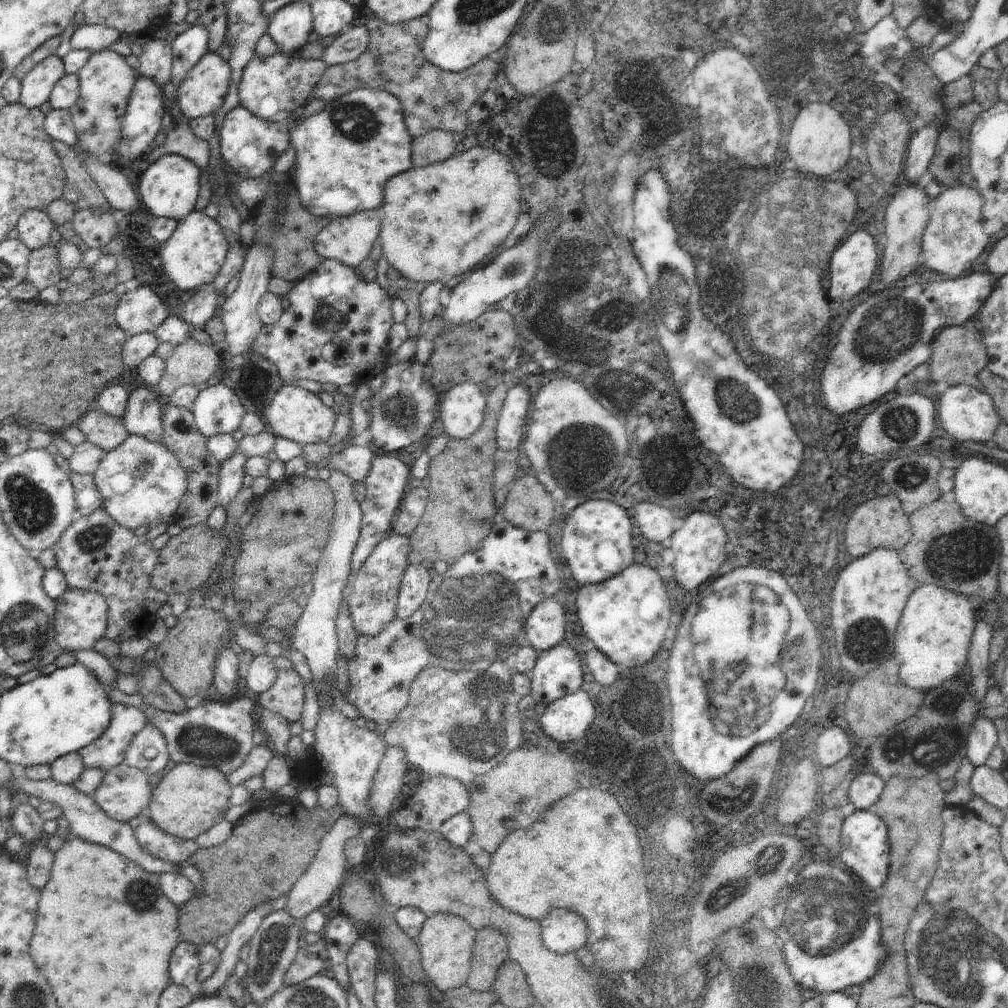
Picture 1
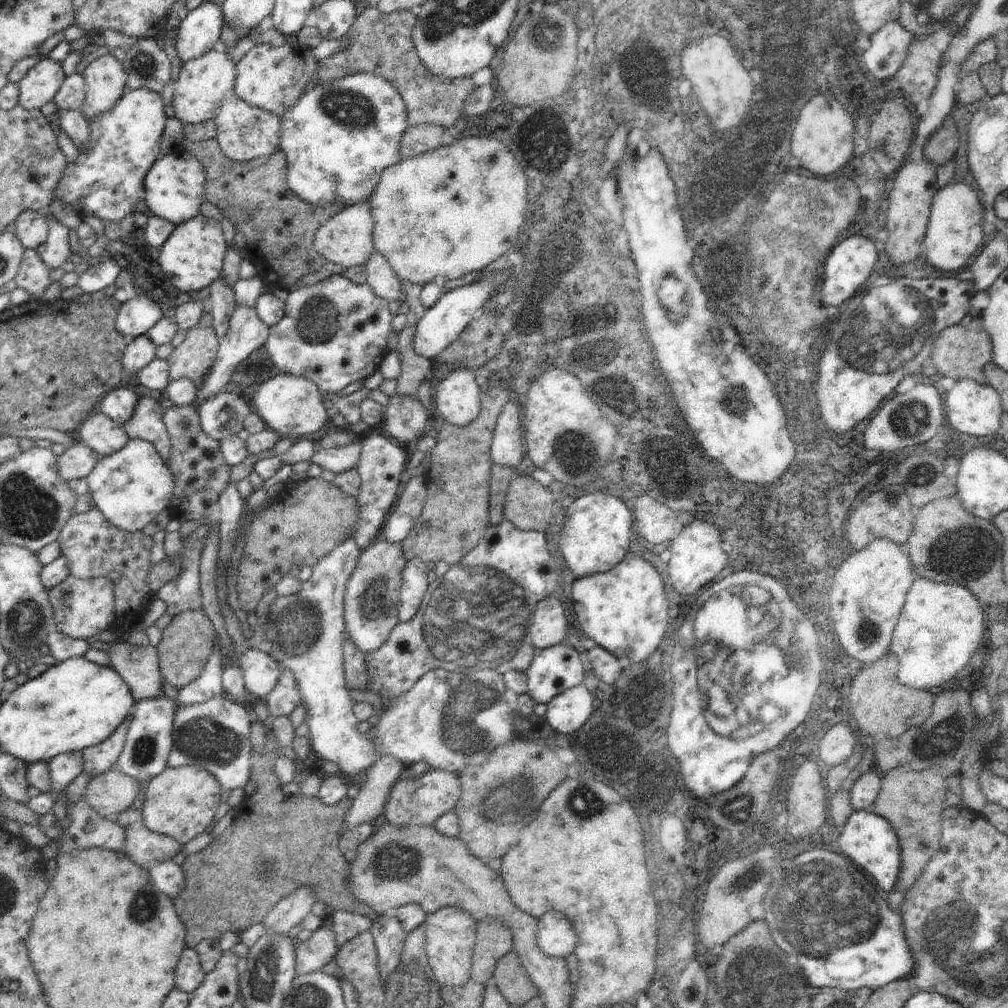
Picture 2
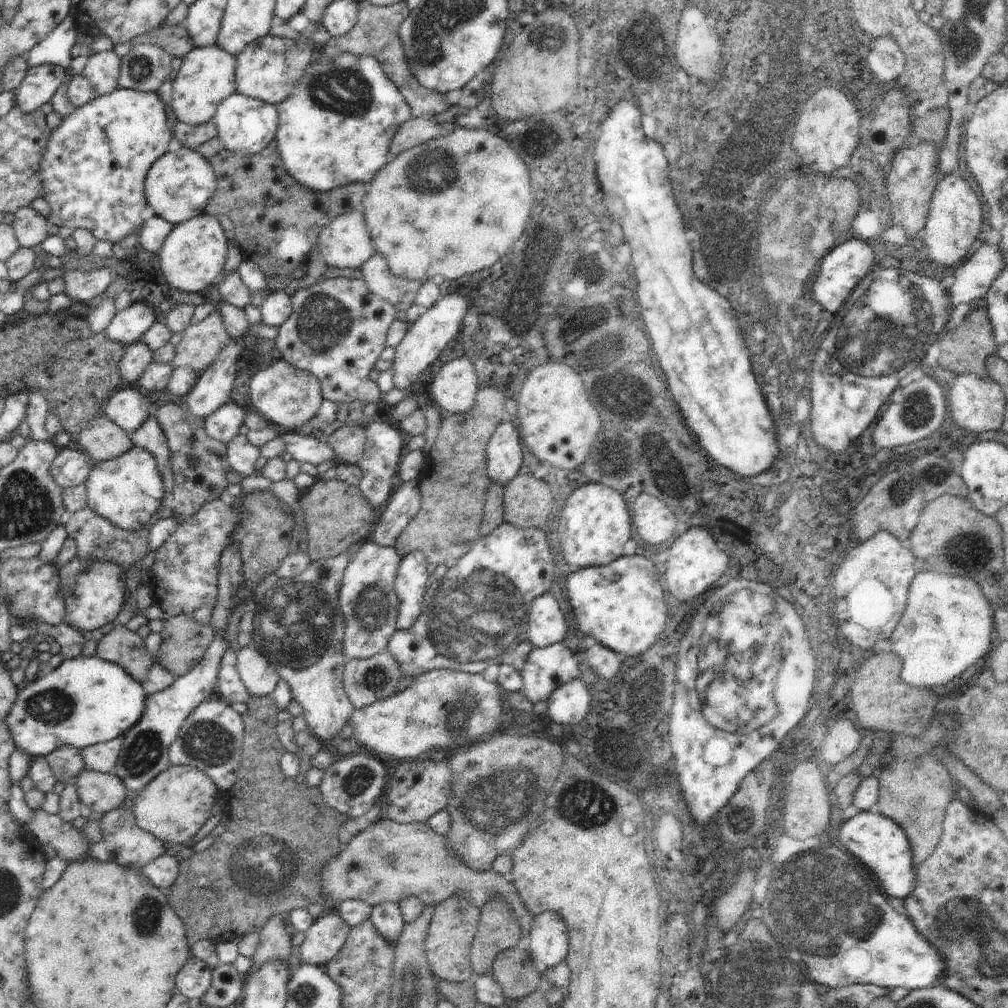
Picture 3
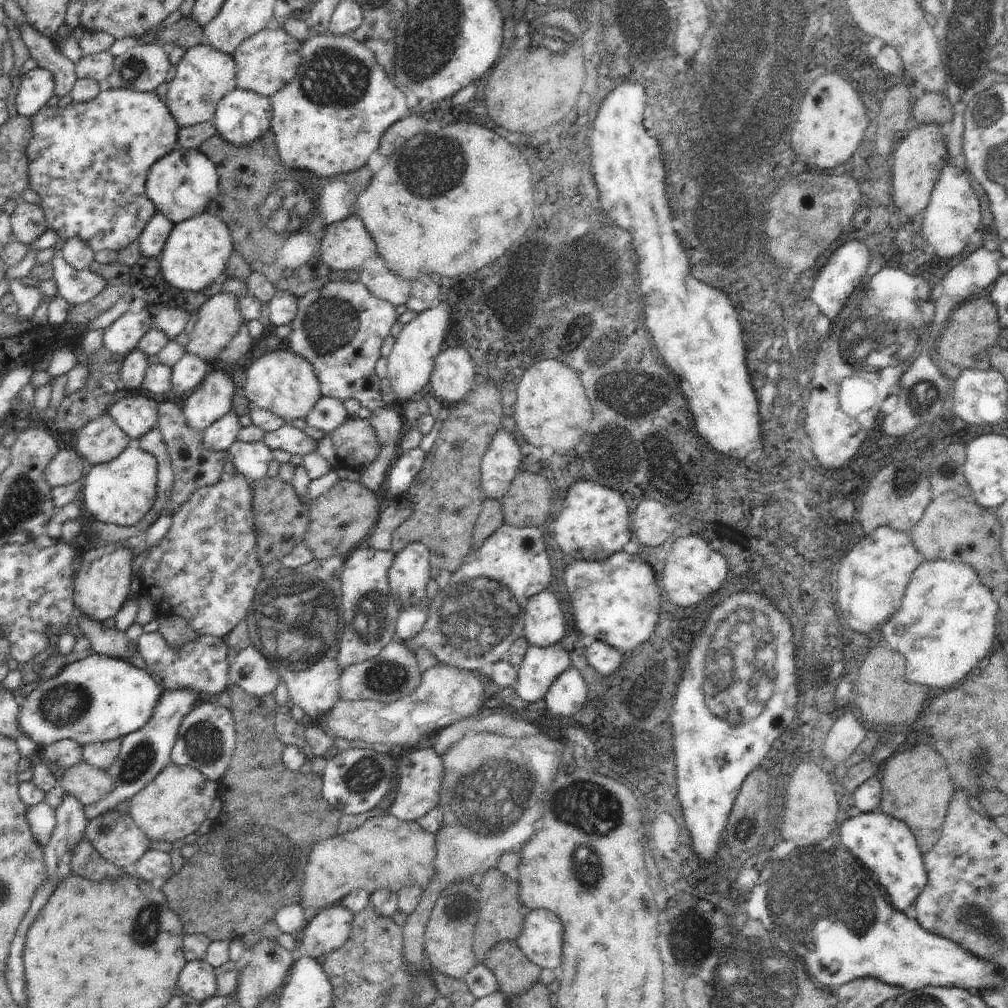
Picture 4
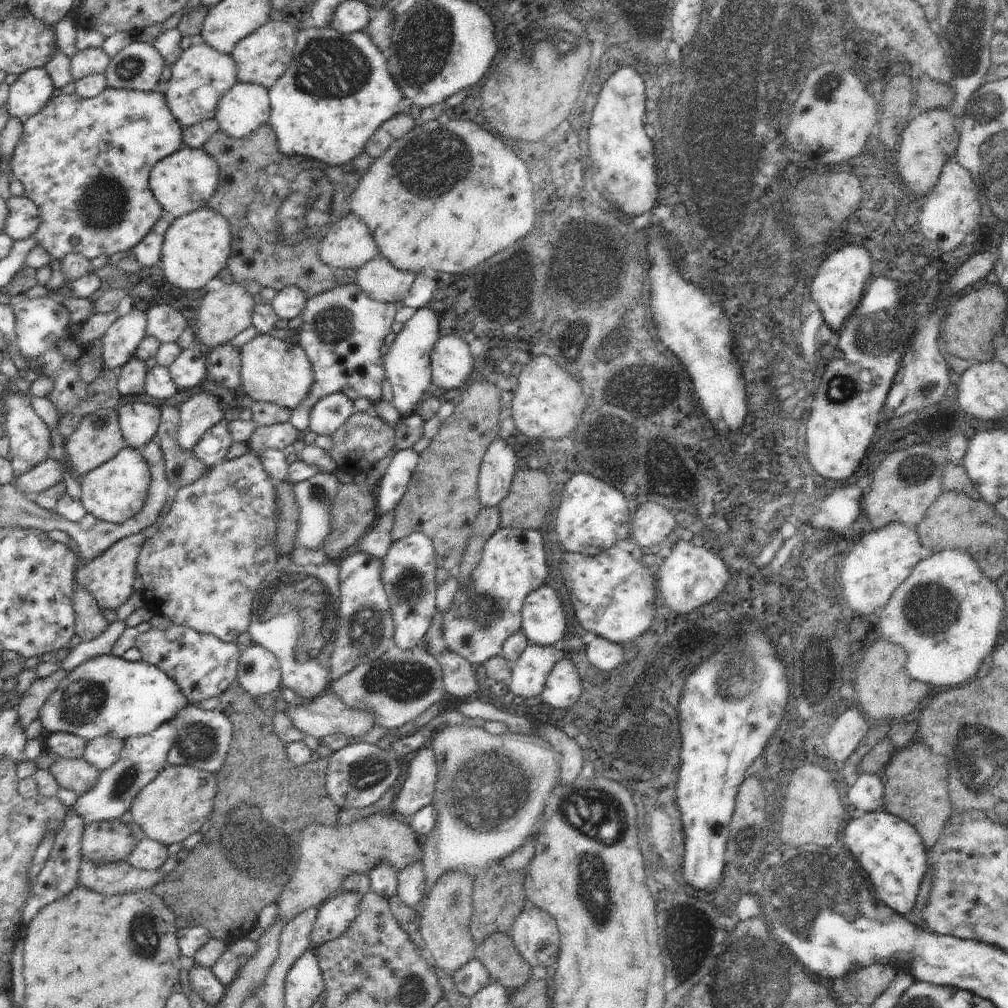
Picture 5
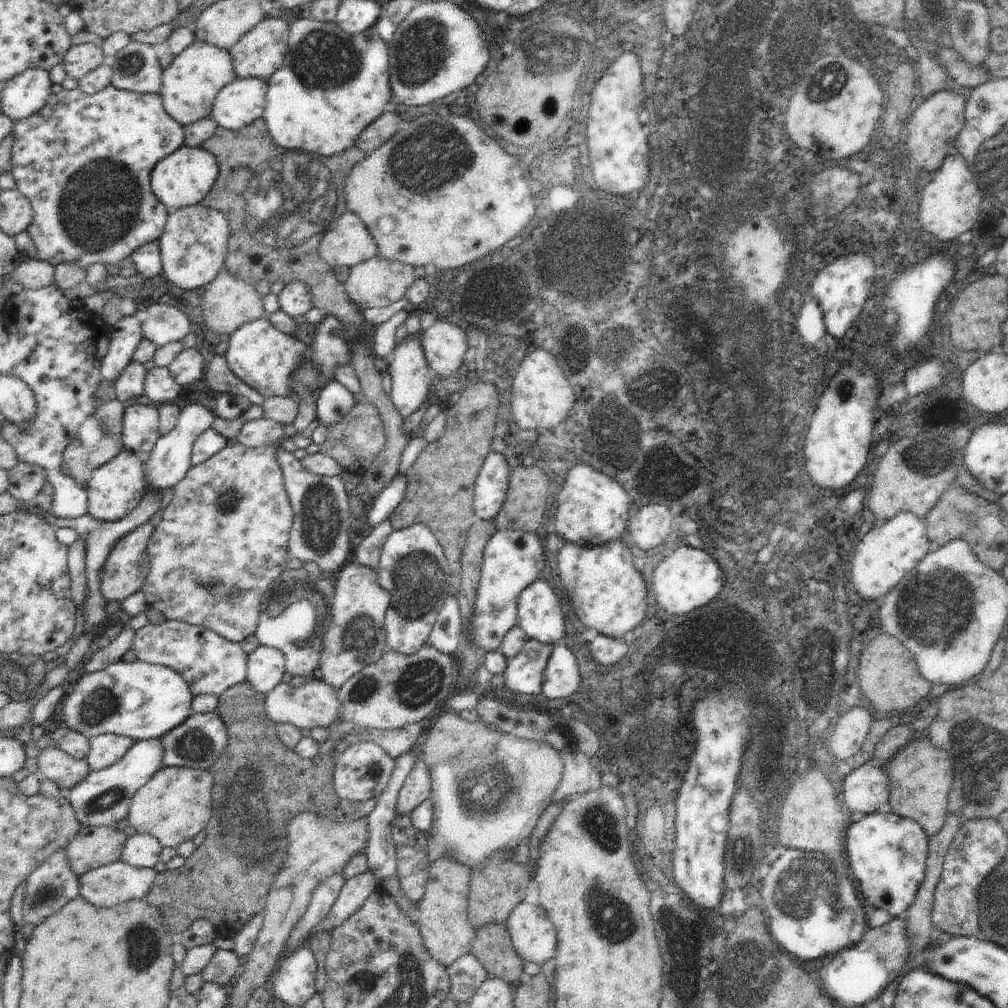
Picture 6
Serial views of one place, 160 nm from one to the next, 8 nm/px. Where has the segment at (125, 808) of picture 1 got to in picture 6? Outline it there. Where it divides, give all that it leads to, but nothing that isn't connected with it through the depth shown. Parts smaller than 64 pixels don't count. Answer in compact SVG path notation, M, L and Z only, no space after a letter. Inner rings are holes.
M52 743L40 751L36 762L38 773L42 778L55 782L61 789L71 790L91 773L86 759L71 757Z

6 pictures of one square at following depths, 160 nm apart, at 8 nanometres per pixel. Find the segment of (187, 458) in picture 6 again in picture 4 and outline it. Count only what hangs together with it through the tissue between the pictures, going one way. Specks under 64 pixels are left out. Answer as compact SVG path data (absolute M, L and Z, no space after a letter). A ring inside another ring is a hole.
M214 370L208 374L181 403L186 425L196 432L206 431L232 409L234 390L228 372Z

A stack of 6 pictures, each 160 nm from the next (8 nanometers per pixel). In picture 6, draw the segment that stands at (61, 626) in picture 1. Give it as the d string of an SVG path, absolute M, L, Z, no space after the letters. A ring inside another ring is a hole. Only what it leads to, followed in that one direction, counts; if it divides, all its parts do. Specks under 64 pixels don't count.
M161 506L160 510L158 510L146 524L139 526L136 530L128 533L124 538L121 538L108 555L108 558L104 561L101 570L100 592L106 602L121 603L135 592L141 590L141 586L144 584L149 571L149 558L146 554L148 541L154 529L158 526L158 522L161 521L164 510L166 510L166 508Z

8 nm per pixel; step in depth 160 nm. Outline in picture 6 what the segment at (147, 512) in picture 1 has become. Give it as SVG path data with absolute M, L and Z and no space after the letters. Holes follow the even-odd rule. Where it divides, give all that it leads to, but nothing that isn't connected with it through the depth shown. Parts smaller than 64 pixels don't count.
M123 448L112 460L94 469L90 480L80 486L86 489L90 515L103 521L120 520L138 506L145 493L144 457Z

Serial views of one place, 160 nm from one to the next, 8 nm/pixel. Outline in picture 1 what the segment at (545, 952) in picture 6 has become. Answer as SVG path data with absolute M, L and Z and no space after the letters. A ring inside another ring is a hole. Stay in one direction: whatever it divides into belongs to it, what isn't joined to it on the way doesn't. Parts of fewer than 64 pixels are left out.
M551 910L541 921L544 946L559 955L575 953L586 944L588 924L586 918L572 910Z

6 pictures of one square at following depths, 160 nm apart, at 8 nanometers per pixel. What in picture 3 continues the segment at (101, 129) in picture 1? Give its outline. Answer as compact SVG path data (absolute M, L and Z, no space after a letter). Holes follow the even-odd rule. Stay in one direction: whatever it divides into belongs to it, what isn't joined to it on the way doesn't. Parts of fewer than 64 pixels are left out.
M114 50L88 55L86 66L80 73L93 85L94 99L110 94L118 88L121 73L121 58Z

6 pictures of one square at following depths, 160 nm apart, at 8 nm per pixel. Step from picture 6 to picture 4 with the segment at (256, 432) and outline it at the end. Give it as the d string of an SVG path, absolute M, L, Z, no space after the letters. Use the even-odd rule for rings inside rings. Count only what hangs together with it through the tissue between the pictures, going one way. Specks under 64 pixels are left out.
M290 423L273 432L265 432L262 441L272 450L285 450L291 455L302 454L303 457L317 452L318 448L318 441L312 440L306 432L294 428Z

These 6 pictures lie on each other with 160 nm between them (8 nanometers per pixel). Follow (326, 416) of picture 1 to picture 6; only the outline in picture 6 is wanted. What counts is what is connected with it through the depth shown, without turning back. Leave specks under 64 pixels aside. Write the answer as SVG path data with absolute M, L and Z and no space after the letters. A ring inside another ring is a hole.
M264 316L243 324L228 339L229 346L223 357L227 360L229 368L241 381L244 381L265 399L268 397L293 398L291 382L295 372L305 364L308 345L291 334L287 335L279 331L270 319Z

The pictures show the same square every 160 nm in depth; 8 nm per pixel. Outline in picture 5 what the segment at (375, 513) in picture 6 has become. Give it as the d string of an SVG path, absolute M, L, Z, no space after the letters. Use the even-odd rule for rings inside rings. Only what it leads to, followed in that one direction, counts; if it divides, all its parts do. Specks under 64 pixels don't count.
M404 449L397 452L386 470L378 480L375 489L377 516L394 511L408 490L410 479L419 463L419 452Z

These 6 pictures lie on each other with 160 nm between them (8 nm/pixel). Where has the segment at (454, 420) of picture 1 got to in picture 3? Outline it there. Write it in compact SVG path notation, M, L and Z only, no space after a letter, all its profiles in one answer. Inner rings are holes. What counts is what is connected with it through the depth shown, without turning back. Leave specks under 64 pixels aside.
M465 355L449 361L436 369L436 374L429 377L427 384L427 396L438 405L444 415L466 414L477 403L479 391L478 373L474 369L473 360Z

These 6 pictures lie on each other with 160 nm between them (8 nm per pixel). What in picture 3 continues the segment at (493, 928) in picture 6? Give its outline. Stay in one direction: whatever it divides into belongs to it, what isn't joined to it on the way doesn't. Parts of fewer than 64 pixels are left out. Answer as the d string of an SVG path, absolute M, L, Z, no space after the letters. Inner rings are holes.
M524 944L500 952L494 959L490 973L499 982L505 998L521 998L539 988L541 970L530 958Z

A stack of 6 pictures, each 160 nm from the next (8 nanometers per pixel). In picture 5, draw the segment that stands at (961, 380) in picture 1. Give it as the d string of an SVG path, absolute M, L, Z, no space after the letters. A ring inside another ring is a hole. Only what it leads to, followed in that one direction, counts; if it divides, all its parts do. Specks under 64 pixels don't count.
M988 284L986 288L973 288L969 295L960 298L956 304L950 306L946 318L946 350L952 354L950 358L962 360L976 360L982 363L992 360L996 347L992 340L994 336L1004 332L1005 310L1007 307L1006 290L996 284Z

